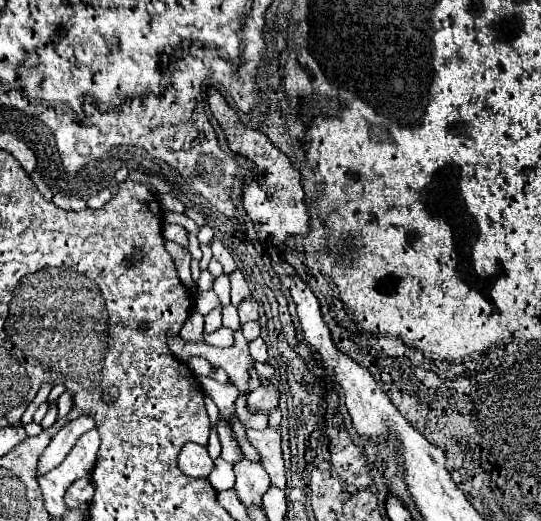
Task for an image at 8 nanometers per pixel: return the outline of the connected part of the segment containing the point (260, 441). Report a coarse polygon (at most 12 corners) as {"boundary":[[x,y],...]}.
{"boundary":[[247,429],[273,487],[285,487],[281,431]]}

